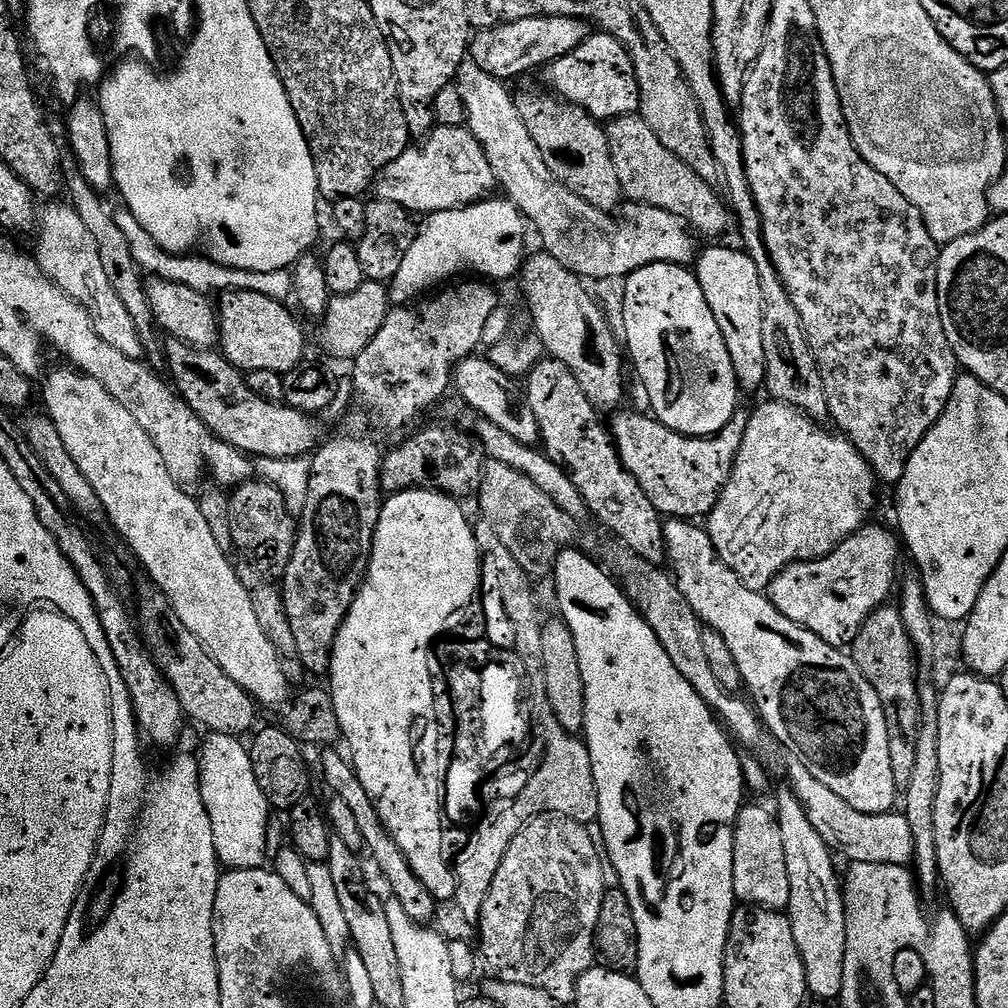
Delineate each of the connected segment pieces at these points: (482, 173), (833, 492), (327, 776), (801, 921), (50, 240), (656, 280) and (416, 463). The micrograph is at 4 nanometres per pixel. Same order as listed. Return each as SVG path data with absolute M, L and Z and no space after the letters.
M437 126L421 144L424 144L421 148L409 146L397 160L384 168L374 185L375 199L398 202L413 214L431 214L474 204L485 199L491 188L497 187L494 170L482 146L467 127Z
M768 398L765 401L765 404L758 405L754 410L751 409L746 434L742 438L742 446L736 455L730 478L720 492L714 510L706 517L706 531L714 542L714 550L720 555L722 562L726 562L726 566L730 566L730 570L734 570L734 574L738 574L738 578L742 578L742 582L755 592L764 592L772 584L772 579L786 566L795 564L797 560L821 560L826 554L830 554L836 549L847 536L852 536L858 529L865 527L864 515L871 510L872 503L876 500L876 487L878 487L876 473L858 454L858 450L851 444L847 436L843 434L831 436L824 429L823 423L811 420L806 413L799 412L797 408L789 404L783 404L781 400Z
M328 746L321 751L324 753L320 756L320 772L324 775L325 782L328 783L329 793L342 798L342 802L347 802L350 805L350 811L354 813L354 818L358 821L358 830L364 839L364 848L372 854L373 860L380 867L380 872L384 875L389 890L392 891L389 893L395 900L402 902L406 914L410 914L410 918L414 918L414 922L425 926L431 925L432 919L436 916L438 901L430 894L430 890L426 890L426 886L422 886L422 882L414 874L410 862L406 862L406 854L402 854L398 842L394 842L394 838L386 830L384 823L380 821L378 810L374 806L370 794L366 794L366 786L362 786L349 757L345 753L343 756L338 749L340 748L336 746Z
M781 786L777 790L774 815L782 830L782 847L786 853L786 874L790 878L790 902L786 915L794 930L794 942L798 942L798 954L802 954L802 966L806 970L809 997L817 996L820 1000L839 1001L844 981L844 959L846 958L846 914L844 913L842 880L839 875L836 877L836 864L832 861L834 853L822 838L822 834L814 830L810 818L806 818L806 810L802 802L798 802L791 788Z
M52 202L48 209L41 211L38 216L38 229L40 228L40 237L36 240L36 252L34 251L34 259L40 268L51 278L55 284L65 292L70 298L74 298L74 302L78 302L90 314L90 318L94 322L94 330L98 330L98 338L105 340L110 346L114 346L114 350L126 354L126 358L134 358L135 360L145 359L145 350L143 348L142 338L139 337L138 330L135 329L134 321L130 318L129 311L122 306L122 301L114 292L113 286L110 284L109 278L106 278L105 267L102 266L101 255L98 254L97 243L94 242L93 235L86 230L85 223L78 216L72 205L68 202L56 204L60 202Z
M651 264L650 266L642 266L638 270L634 270L630 273L627 278L623 281L624 284L624 336L622 332L622 340L628 343L628 350L626 346L626 356L632 364L636 367L636 376L640 379L640 384L644 387L644 392L648 395L648 400L652 403L650 408L651 415L655 416L656 419L663 422L670 430L675 432L681 432L684 436L712 436L716 432L721 432L722 429L732 421L732 417L736 415L738 411L738 405L736 405L736 399L742 396L742 389L739 384L736 383L736 375L734 374L734 362L730 362L730 350L726 350L726 338L722 338L722 330L718 330L718 318L714 318L714 310L710 310L710 302L706 302L706 294L702 294L702 286L698 282L695 271L689 270L685 265L682 264Z
M459 427L424 428L397 448L389 452L387 449L380 462L380 487L388 494L411 488L430 488L464 502L467 496L477 495L485 463L486 457L479 443Z

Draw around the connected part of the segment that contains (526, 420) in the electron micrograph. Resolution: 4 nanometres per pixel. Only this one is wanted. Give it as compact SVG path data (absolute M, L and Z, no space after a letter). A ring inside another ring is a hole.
M473 354L468 359L456 366L454 373L454 392L457 392L462 399L465 400L467 407L475 412L477 417L494 422L494 426L498 426L498 430L506 430L506 434L510 434L510 438L518 438L518 442L523 444L535 445L540 440L540 431L538 430L538 418L534 418L534 410L530 410L528 405L528 397L522 391L515 379L507 376L502 370L498 370L498 366L492 364L491 359L480 357L480 354Z

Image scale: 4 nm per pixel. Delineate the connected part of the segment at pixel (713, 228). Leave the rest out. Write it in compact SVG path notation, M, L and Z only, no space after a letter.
M638 114L630 116L620 116L616 120L607 121L606 131L610 142L610 154L614 158L614 170L618 170L618 182L620 191L633 204L645 204L646 206L658 206L658 210L666 210L678 218L682 218L688 223L693 233L704 236L720 236L730 228L730 210L725 201L716 194L716 188L707 184L682 158L670 154L662 142L658 142L658 134L646 126L646 122Z

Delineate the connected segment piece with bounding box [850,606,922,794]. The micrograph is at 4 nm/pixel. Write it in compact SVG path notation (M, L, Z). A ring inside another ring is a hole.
M899 607L876 608L866 618L862 630L850 646L852 661L862 670L866 682L874 686L886 714L886 730L890 738L890 766L894 769L894 782L897 793L903 794L910 786L910 774L914 774L914 762L918 755L918 734L920 733L920 684L916 680L916 649L902 626Z

